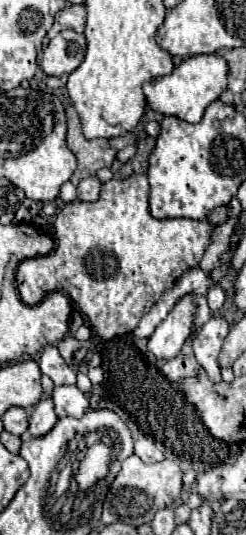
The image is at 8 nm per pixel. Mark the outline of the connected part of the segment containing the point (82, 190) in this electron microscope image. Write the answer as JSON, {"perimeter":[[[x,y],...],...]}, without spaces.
{"perimeter":[[[95,177],[81,179],[79,185],[77,185],[77,199],[95,201],[99,197],[99,189],[101,189],[101,183]]]}

